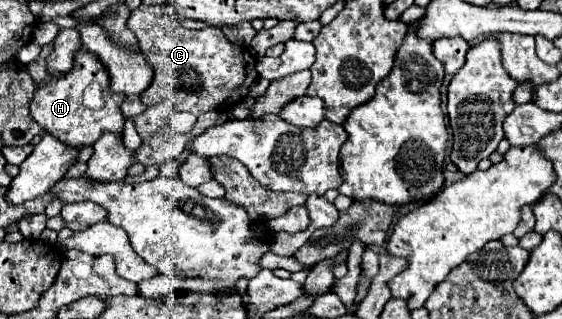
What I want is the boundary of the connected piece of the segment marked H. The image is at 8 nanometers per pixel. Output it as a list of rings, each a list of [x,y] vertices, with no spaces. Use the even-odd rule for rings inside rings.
[[[80,49],[80,53],[74,55],[74,65],[66,73],[66,77],[52,77],[48,83],[44,83],[36,89],[34,99],[30,103],[30,113],[50,135],[54,135],[56,139],[60,139],[62,143],[66,143],[70,147],[80,149],[80,147],[86,147],[86,145],[94,145],[94,141],[104,131],[122,133],[122,127],[124,127],[124,117],[122,117],[122,111],[120,111],[122,101],[124,101],[124,95],[110,91],[110,75],[104,69],[104,63],[94,53]],[[92,81],[100,83],[100,87],[104,89],[106,107],[102,107],[100,111],[92,111],[92,109],[82,105],[84,89]]]

